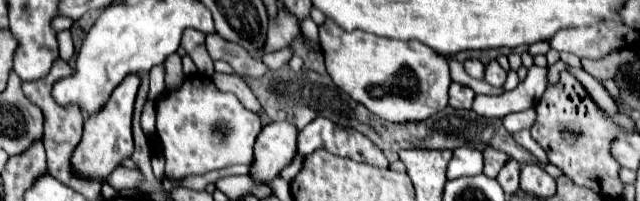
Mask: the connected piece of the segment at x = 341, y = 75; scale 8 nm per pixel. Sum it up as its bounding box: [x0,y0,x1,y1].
[319,19,451,121]

